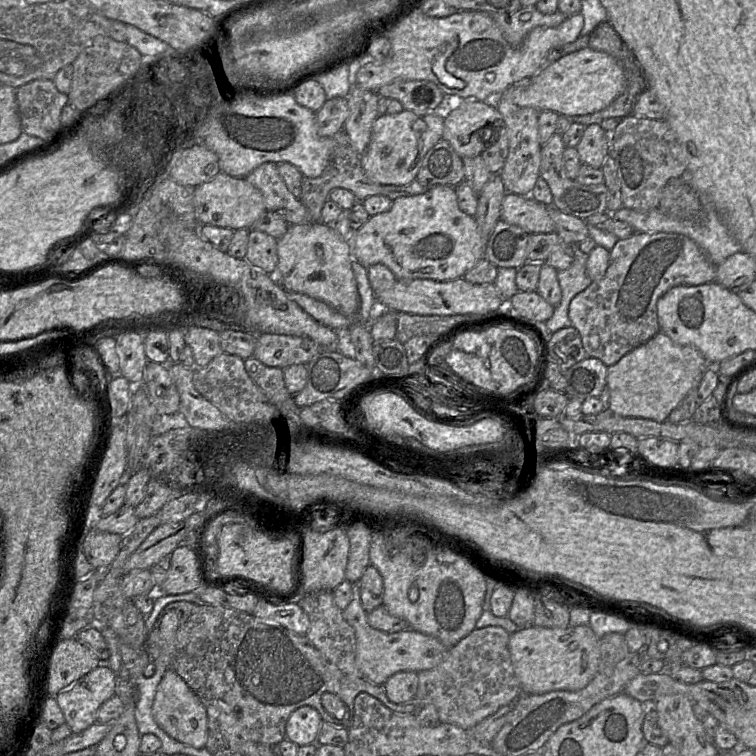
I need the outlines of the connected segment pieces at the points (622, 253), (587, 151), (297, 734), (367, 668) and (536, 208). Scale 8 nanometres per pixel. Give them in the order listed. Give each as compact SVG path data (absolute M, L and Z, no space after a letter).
M667 232L634 233L628 238L619 239L610 250L609 266L604 277L592 281L569 305L569 319L581 337L587 356L599 359L609 367L646 343L660 331L656 306L658 299L676 286L698 286L716 281L716 267L697 243L684 235Z
M599 124L585 126L583 135L575 147L583 164L601 169L609 155L612 132L604 131Z
M303 706L291 713L286 723L287 740L299 747L317 743L322 719L317 710Z
M359 581L352 583L352 600L342 613L355 632L356 666L361 676L374 685L383 686L390 677L398 672L418 673L433 669L441 663L448 651L438 639L409 628L396 633L386 633L372 628L367 622L367 613L361 604Z
M506 193L502 201L501 219L519 226L527 233L546 234L555 231L548 207L530 196Z

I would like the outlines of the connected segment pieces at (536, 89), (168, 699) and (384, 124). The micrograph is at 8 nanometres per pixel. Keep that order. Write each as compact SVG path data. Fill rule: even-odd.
M589 47L583 48L579 51L563 56L557 61L549 64L546 68L539 70L537 74L535 74L530 78L531 83L529 86L514 88L514 90L511 92L511 102L521 107L532 107L538 110L539 112L545 110L553 111L558 113L560 116L579 116L600 111L605 107L607 107L619 94L621 94L625 87L625 74L623 72L622 67L617 62L617 60L605 52L596 51Z
M167 669L157 688L152 716L158 726L171 738L187 746L201 749L207 742L207 712L196 694L172 669Z
M409 110L379 115L373 122L370 142L361 155L369 179L383 185L408 185L416 179L426 153L442 139L444 119L435 112L417 115Z

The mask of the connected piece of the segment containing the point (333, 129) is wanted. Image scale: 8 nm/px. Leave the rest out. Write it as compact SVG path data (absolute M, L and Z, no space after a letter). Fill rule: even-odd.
M345 97L330 98L315 113L316 130L321 137L332 137L343 129L349 116L348 99Z

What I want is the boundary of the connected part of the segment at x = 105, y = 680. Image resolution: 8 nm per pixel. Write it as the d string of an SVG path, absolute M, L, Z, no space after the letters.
M100 664L55 696L72 734L97 721L101 705L115 695L116 676L106 664Z

